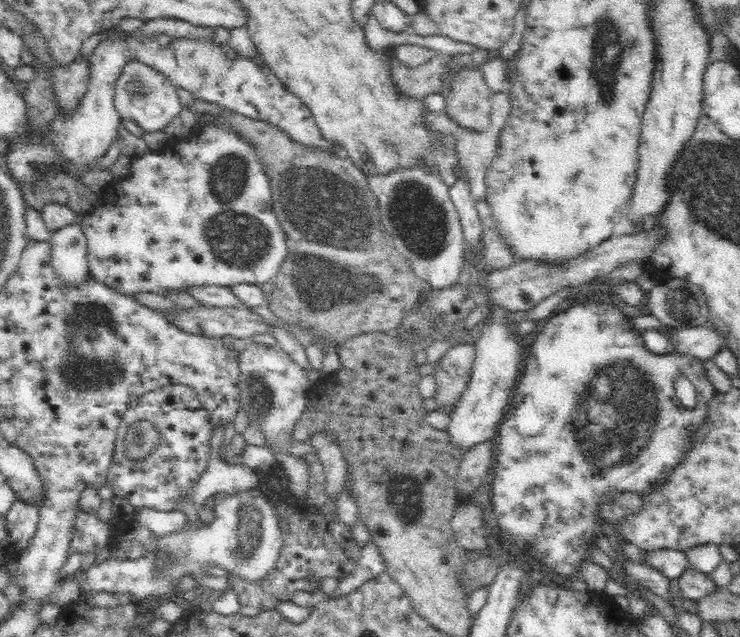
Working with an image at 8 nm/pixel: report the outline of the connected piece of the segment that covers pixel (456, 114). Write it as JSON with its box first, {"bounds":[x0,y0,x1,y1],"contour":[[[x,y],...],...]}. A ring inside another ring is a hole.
{"bounds":[445,65,492,131],"contour":[[[466,65],[445,98],[446,111],[460,126],[483,131],[491,123],[492,91],[483,69]]]}

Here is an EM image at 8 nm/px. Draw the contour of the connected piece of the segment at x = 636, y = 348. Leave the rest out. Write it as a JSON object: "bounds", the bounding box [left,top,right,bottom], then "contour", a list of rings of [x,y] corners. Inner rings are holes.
{"bounds":[491,300,715,580],"contour":[[[594,300],[594,302],[577,303],[571,306],[567,311],[548,318],[547,325],[544,330],[538,335],[537,340],[530,347],[530,353],[527,360],[524,362],[524,370],[519,380],[517,393],[512,398],[512,403],[507,411],[507,418],[500,424],[498,438],[498,452],[496,456],[496,465],[494,466],[491,485],[493,488],[493,504],[495,506],[495,514],[497,515],[497,524],[504,538],[505,545],[510,549],[515,548],[515,545],[520,541],[528,541],[528,543],[537,543],[537,554],[543,563],[548,565],[548,568],[562,575],[565,580],[572,579],[578,575],[577,569],[581,566],[581,560],[585,553],[590,554],[587,550],[591,547],[590,541],[594,534],[603,533],[601,518],[598,510],[598,504],[604,498],[604,492],[636,492],[636,494],[644,494],[650,492],[658,482],[664,480],[666,472],[678,462],[680,452],[682,452],[682,444],[684,438],[689,431],[700,424],[700,420],[704,418],[706,412],[706,404],[713,396],[715,389],[704,377],[704,371],[700,367],[700,361],[692,357],[680,357],[680,355],[666,356],[657,355],[649,351],[644,344],[643,332],[634,331],[630,328],[630,319],[627,319],[622,313],[616,310],[616,307],[607,303],[607,300]],[[684,374],[696,387],[696,405],[693,408],[687,408],[680,402],[680,398],[676,396],[676,378]]]}

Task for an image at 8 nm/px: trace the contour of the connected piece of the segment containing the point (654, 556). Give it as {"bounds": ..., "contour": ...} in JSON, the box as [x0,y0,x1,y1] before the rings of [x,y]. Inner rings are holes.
{"bounds":[640,548,687,580],"contour":[[[640,548],[644,562],[654,567],[662,576],[668,580],[678,578],[682,574],[682,570],[687,567],[686,557],[682,551],[674,548]]]}

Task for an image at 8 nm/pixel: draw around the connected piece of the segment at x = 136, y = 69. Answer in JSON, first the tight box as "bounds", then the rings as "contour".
{"bounds":[114,61,182,131],"contour":[[[136,61],[124,67],[114,86],[114,106],[122,119],[131,119],[144,131],[165,130],[170,121],[180,114],[182,107],[176,89],[163,75]]]}

